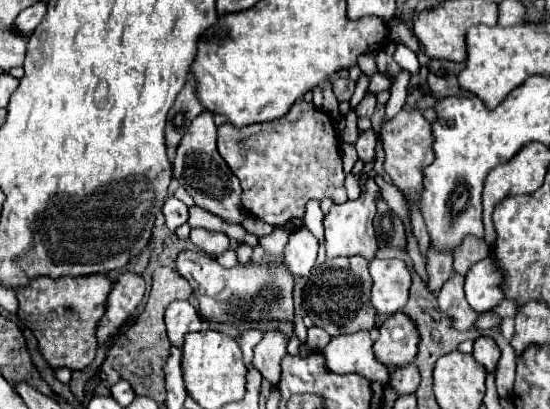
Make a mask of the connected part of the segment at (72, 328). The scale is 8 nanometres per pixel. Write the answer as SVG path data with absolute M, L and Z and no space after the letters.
M91 274L89 278L49 278L41 276L31 282L27 290L17 290L19 318L33 332L39 342L41 354L51 368L67 366L71 370L83 370L95 360L97 352L97 326L107 308L107 298L113 290L113 282L105 274Z

